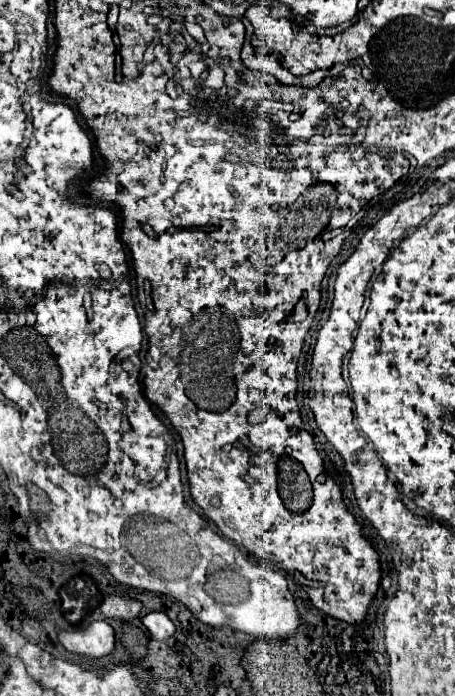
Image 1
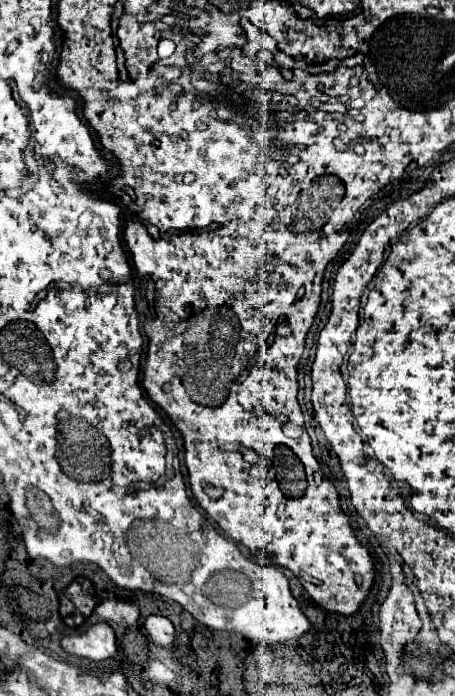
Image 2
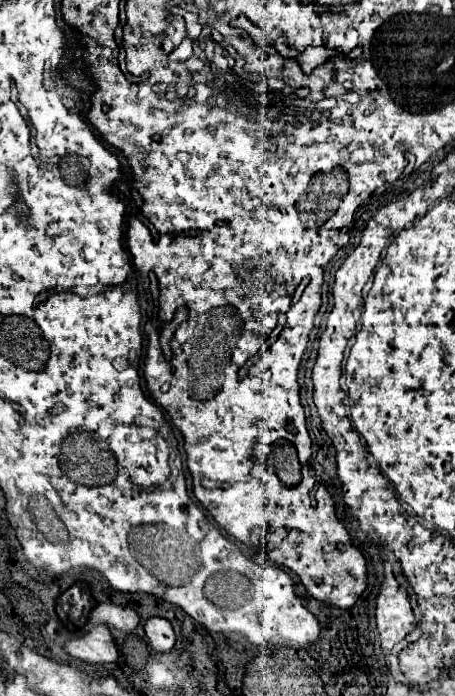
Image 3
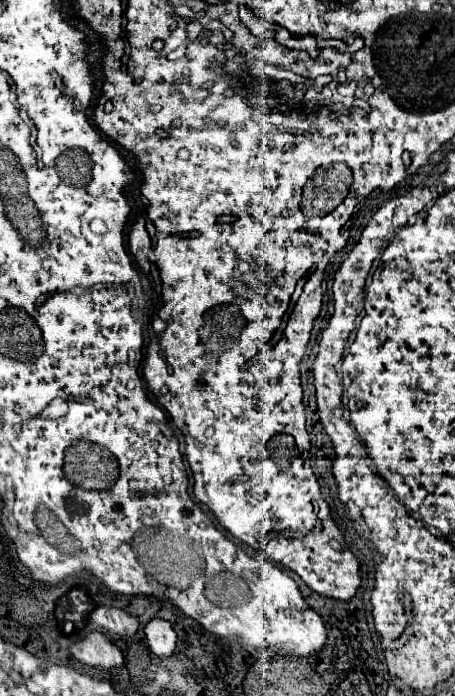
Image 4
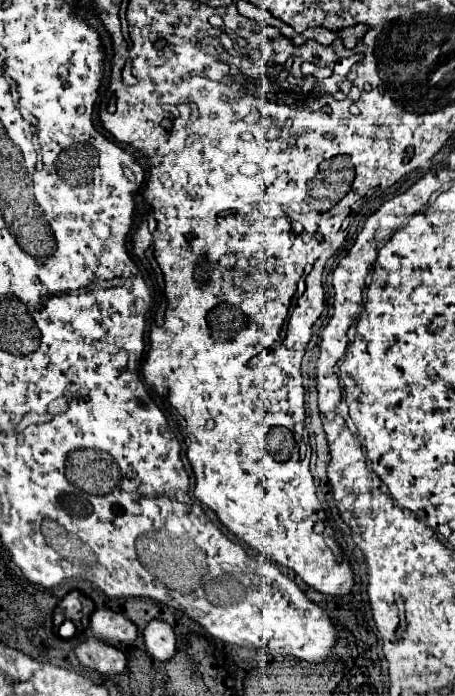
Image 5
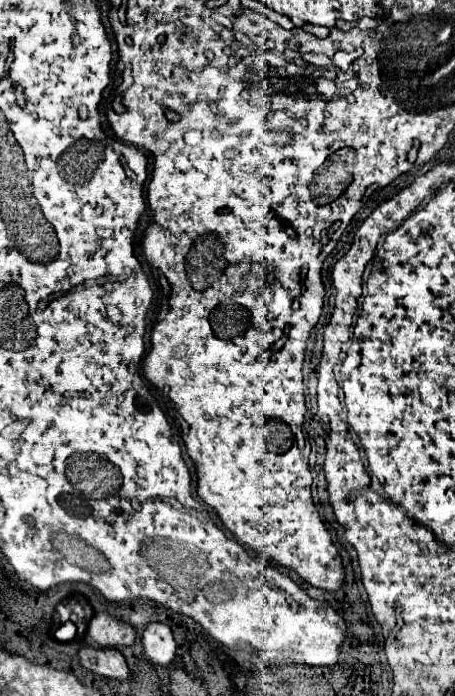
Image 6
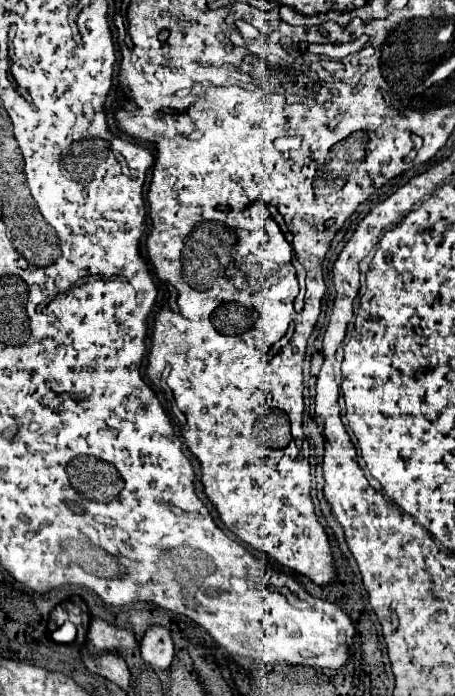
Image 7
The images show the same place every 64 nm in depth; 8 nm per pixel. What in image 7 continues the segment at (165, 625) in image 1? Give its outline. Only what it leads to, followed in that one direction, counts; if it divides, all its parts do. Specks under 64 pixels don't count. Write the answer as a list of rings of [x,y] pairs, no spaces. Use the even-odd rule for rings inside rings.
[[[150,626],[140,642],[142,660],[154,670],[168,670],[174,660],[174,644],[170,632],[162,626]]]

